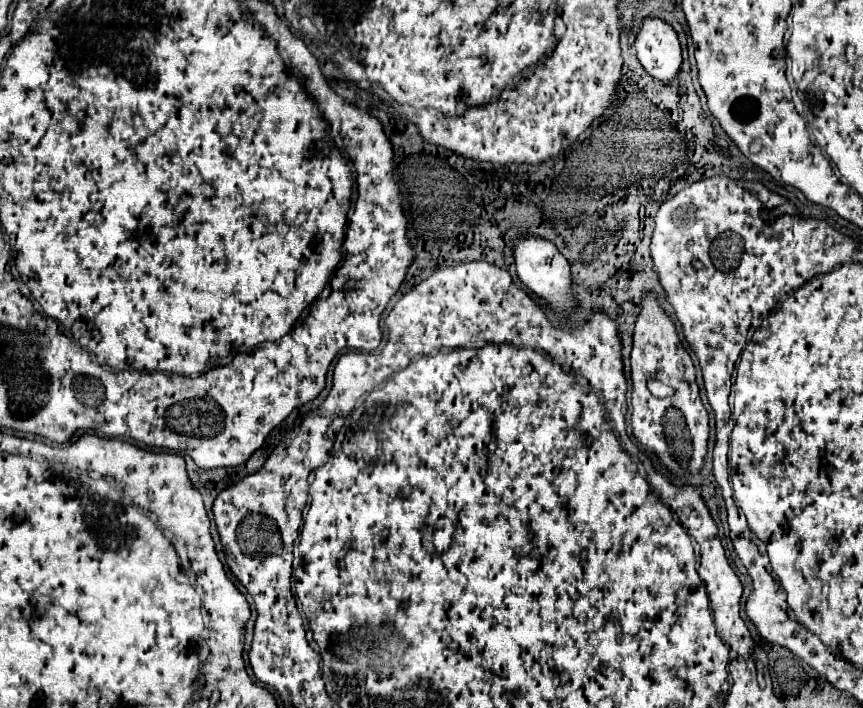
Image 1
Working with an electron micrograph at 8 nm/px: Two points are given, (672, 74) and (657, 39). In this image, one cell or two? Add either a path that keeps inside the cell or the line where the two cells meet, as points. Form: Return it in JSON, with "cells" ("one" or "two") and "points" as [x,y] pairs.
{"cells":"one","points":[[663,57]]}

